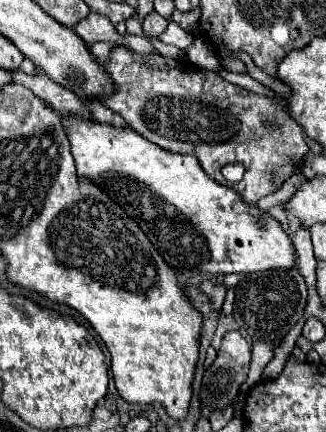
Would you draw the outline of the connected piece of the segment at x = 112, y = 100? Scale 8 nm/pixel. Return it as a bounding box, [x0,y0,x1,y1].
[104,47,308,205]

